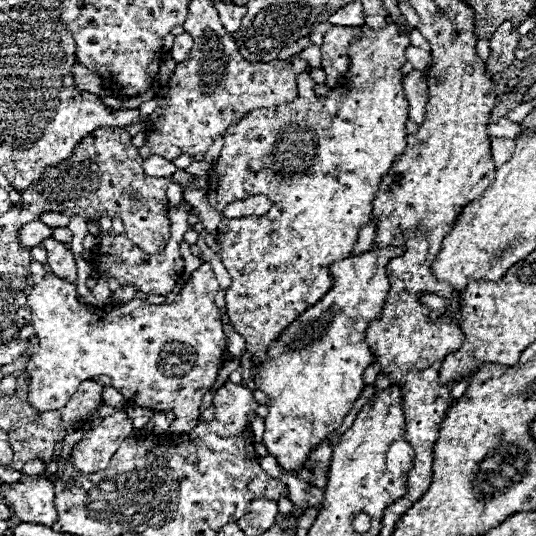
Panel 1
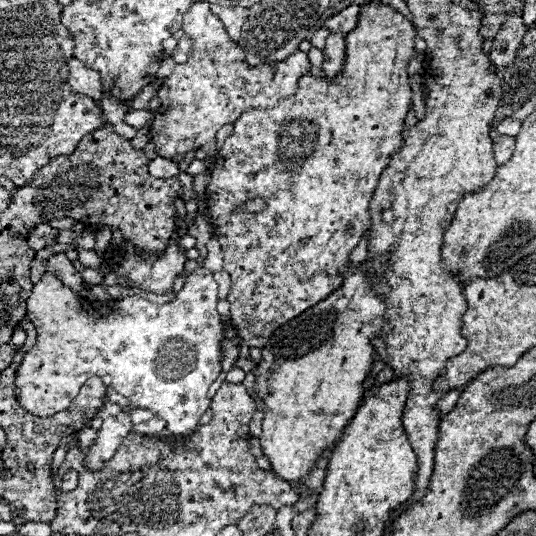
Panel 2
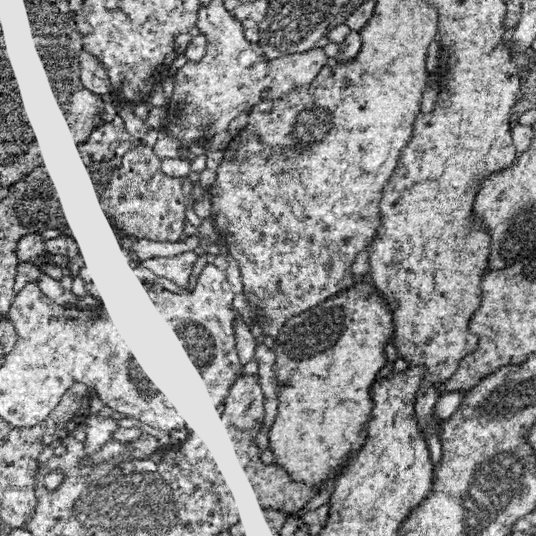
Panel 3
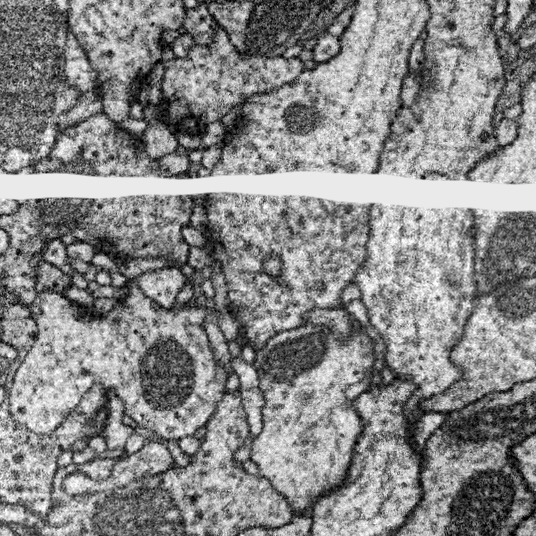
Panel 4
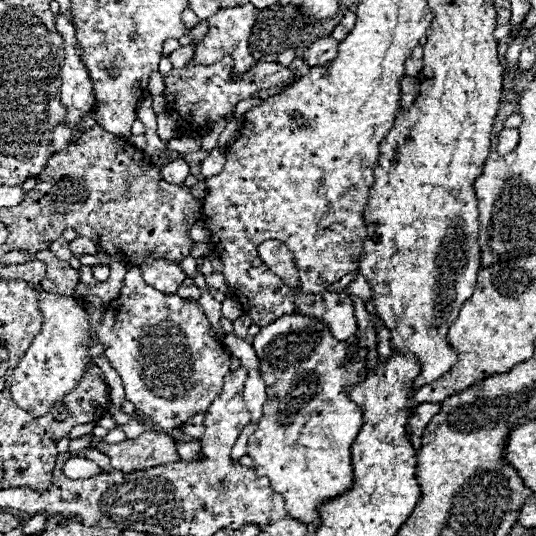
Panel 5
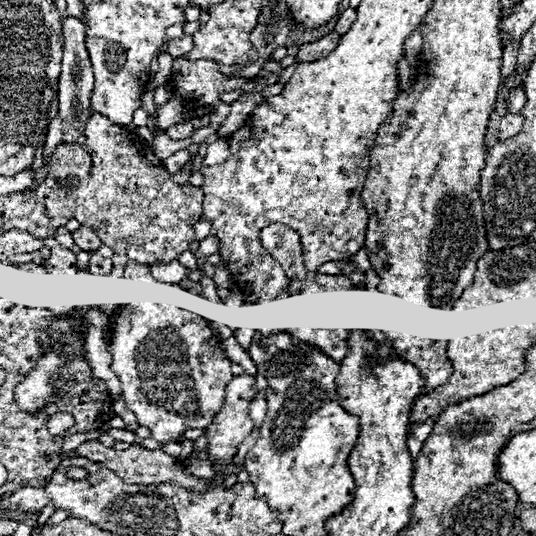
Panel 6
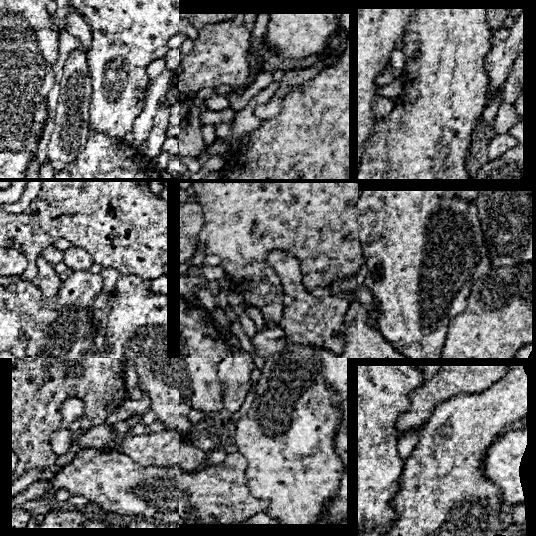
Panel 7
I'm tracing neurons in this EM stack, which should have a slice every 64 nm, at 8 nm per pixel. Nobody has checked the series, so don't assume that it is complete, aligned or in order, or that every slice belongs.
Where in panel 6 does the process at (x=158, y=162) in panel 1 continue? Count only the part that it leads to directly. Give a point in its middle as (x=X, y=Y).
(x=176, y=161)

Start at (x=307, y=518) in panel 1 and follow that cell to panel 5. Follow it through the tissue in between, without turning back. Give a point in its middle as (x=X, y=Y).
(x=289, y=530)

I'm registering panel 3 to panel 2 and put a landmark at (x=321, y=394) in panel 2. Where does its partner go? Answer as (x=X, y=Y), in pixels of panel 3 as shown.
(x=335, y=388)

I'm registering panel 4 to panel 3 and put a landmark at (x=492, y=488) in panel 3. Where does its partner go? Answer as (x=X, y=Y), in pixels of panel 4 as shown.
(x=485, y=500)

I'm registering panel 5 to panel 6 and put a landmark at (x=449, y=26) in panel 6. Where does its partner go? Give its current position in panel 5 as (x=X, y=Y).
(x=448, y=40)

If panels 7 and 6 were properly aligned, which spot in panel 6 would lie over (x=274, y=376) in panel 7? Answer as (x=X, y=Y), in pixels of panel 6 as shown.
(x=284, y=401)

